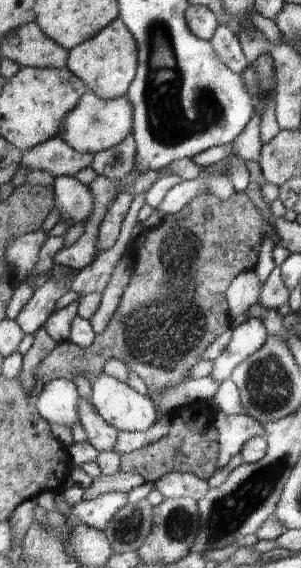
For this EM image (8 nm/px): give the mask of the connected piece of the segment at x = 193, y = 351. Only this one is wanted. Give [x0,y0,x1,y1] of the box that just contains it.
[39,192,282,422]

